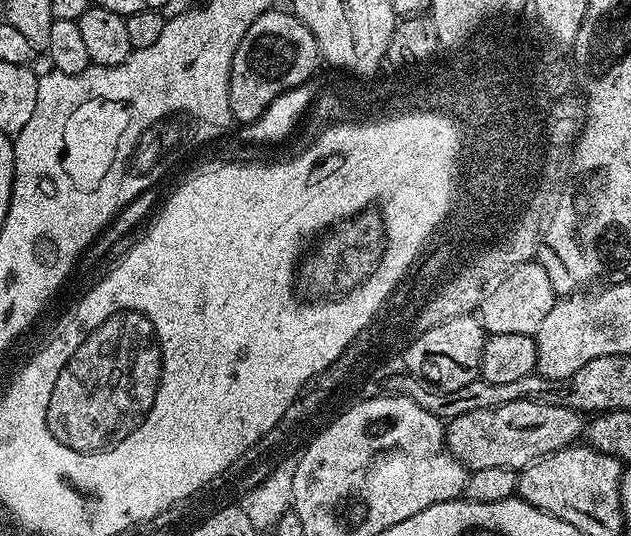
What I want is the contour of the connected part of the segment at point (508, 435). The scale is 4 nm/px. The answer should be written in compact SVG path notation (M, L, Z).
M522 398L518 402L500 404L496 408L480 408L476 412L464 412L464 416L449 419L446 449L467 471L508 468L521 472L537 458L577 443L583 434L584 418L579 411L558 406L549 400Z

